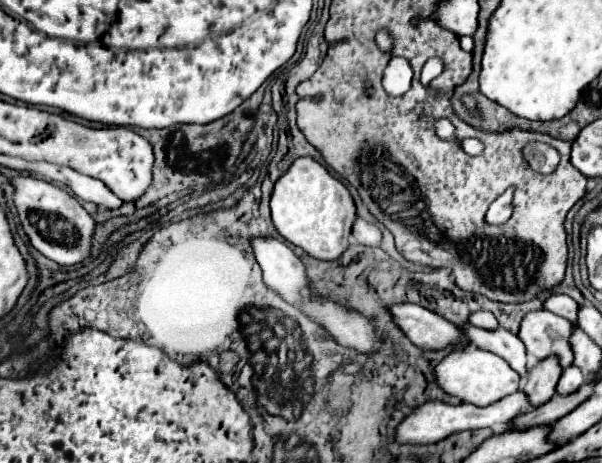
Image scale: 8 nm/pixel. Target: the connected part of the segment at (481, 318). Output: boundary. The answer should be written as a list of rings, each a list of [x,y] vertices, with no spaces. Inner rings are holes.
[[[476,311],[476,313],[472,313],[470,315],[470,325],[480,327],[480,329],[488,329],[488,331],[500,327],[498,321],[496,321],[496,317],[490,311]]]

